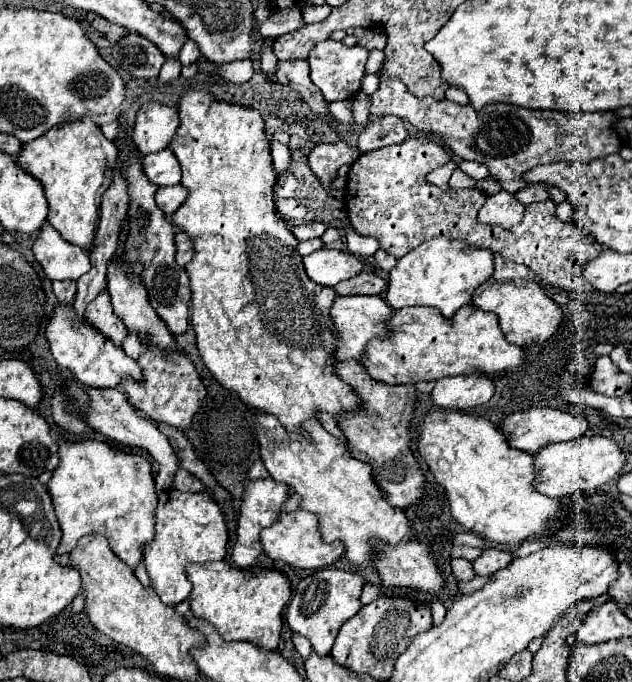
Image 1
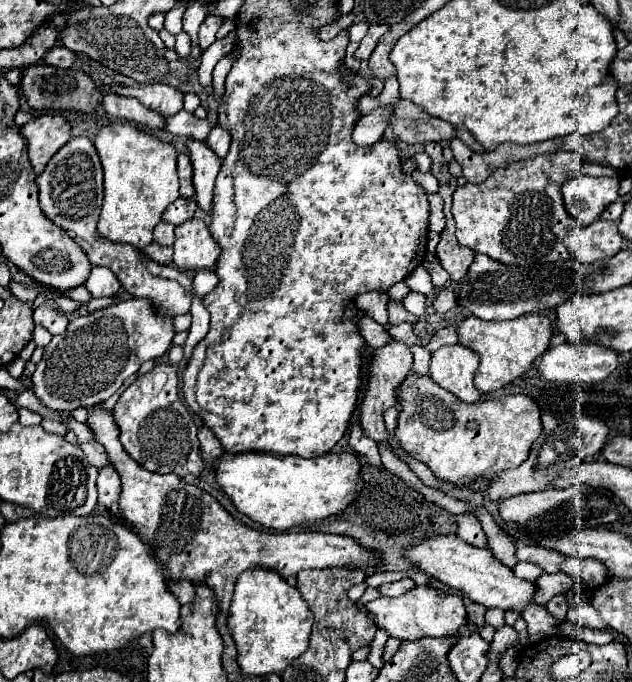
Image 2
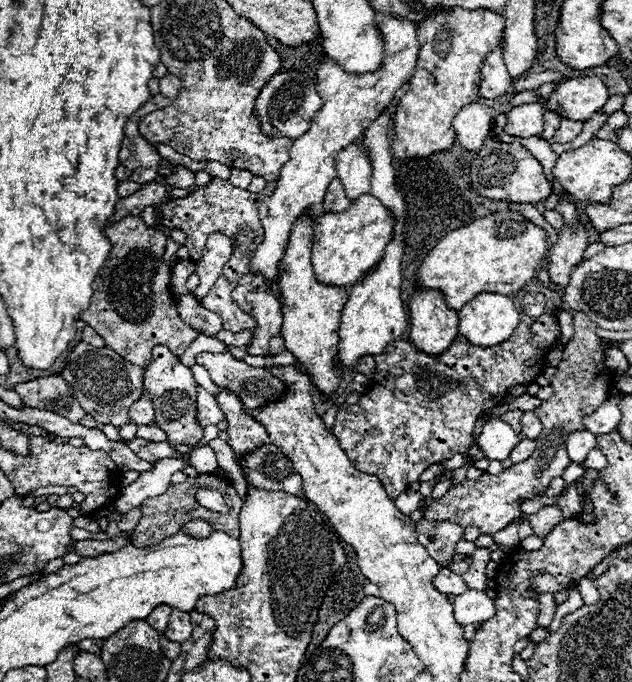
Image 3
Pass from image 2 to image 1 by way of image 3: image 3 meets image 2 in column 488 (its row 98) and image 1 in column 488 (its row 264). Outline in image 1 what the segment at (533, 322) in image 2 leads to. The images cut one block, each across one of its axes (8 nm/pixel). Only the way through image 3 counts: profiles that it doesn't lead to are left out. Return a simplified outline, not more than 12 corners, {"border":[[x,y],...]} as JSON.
{"border":[[432,238],[390,270],[392,308],[450,318],[492,276],[490,250]]}

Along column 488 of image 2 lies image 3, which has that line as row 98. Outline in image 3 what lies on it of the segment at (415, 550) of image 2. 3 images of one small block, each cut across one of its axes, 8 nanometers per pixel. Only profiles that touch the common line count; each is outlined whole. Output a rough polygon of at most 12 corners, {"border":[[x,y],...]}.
{"border":[[600,78],[558,82],[546,108],[584,122],[608,88]]}

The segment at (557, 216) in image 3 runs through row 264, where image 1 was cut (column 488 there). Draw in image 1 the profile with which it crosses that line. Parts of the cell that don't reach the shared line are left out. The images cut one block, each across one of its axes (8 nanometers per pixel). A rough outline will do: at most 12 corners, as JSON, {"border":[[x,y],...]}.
{"border":[[486,548],[472,568],[478,576],[492,576],[514,556],[498,548]]}

